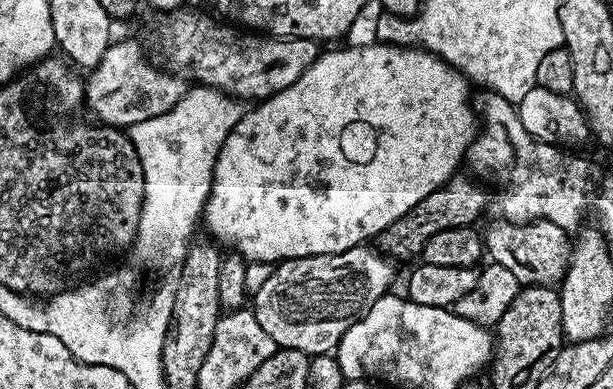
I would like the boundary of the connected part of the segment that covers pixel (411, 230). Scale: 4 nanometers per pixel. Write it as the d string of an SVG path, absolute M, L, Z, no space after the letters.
M455 175L443 187L431 191L423 203L415 203L407 215L395 219L395 223L388 225L382 233L378 233L375 238L375 245L386 258L394 262L409 261L420 258L423 247L427 247L427 239L435 235L438 231L447 231L447 227L467 227L476 226L477 220L485 213L485 208L490 208L491 197L485 194L485 189L480 180L472 176Z

